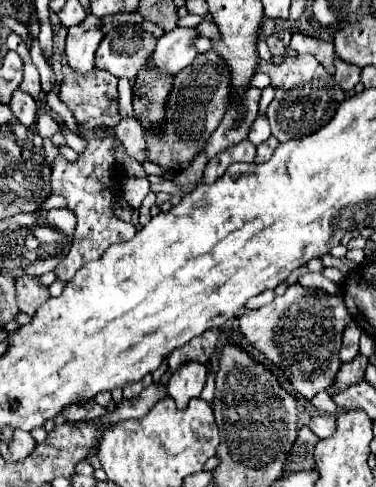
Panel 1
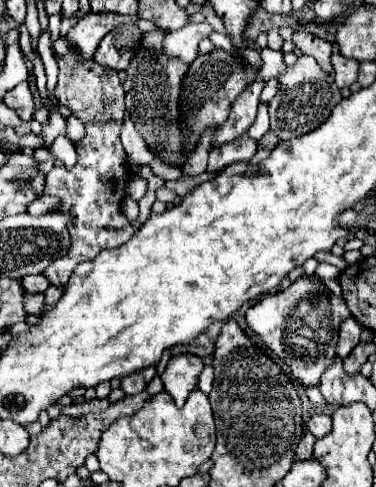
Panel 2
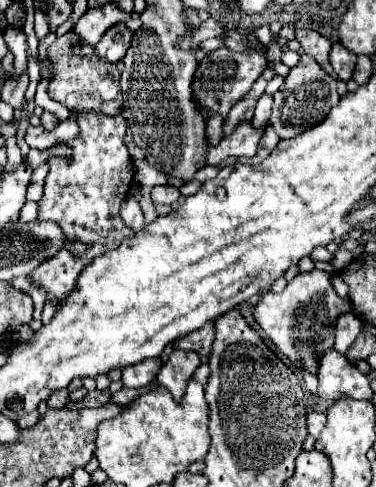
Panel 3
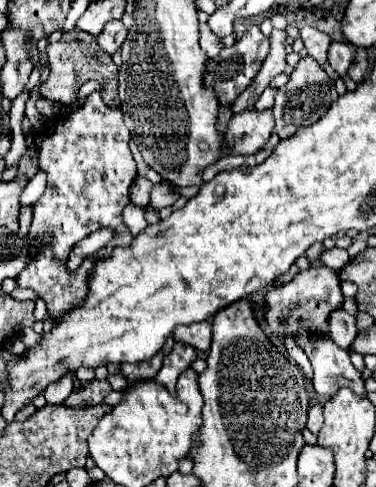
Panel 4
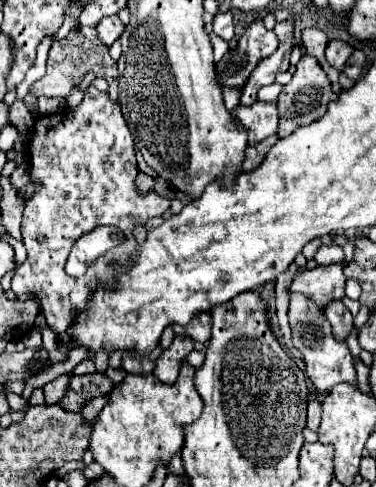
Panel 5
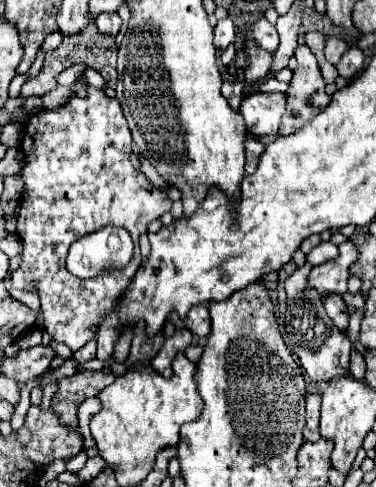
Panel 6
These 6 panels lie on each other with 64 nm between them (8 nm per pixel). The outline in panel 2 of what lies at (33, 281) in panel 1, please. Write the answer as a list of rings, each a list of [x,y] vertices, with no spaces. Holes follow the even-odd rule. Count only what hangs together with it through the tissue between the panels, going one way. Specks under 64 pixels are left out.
[[[24,292],[24,310],[30,316],[38,316],[44,306],[44,294],[28,294]]]

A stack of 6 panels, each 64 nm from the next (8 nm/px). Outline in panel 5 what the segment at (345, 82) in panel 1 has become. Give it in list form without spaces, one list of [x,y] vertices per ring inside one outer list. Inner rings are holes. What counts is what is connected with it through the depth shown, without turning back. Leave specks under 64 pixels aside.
[[[330,40],[328,48],[326,48],[326,60],[330,66],[334,66],[338,72],[342,72],[346,60],[352,56],[354,46],[342,42],[342,40]]]

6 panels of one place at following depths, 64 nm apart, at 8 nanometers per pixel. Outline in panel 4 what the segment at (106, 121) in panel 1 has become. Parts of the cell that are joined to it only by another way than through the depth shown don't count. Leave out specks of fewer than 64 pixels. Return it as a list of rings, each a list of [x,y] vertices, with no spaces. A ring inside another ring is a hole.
[[[76,28],[68,30],[64,36],[66,38],[48,46],[50,76],[40,86],[40,94],[46,96],[48,100],[72,106],[78,96],[68,96],[68,94],[76,94],[80,90],[80,86],[88,80],[98,80],[102,84],[102,88],[98,92],[100,92],[104,104],[108,104],[110,108],[118,108],[120,106],[120,100],[118,100],[118,66],[112,62],[110,56],[106,56],[106,52],[100,50],[94,36],[90,36],[86,32],[80,32]],[[68,36],[80,36],[80,38],[68,38]]]

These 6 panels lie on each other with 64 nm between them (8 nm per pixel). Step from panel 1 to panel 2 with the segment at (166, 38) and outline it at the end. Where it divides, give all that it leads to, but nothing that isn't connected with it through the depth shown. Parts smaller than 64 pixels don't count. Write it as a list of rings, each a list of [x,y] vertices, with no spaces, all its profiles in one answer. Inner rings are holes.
[[[208,22],[188,24],[180,30],[166,32],[162,40],[162,52],[168,58],[178,58],[180,62],[191,64],[199,55],[200,40],[208,38],[210,32],[212,32],[212,26]]]

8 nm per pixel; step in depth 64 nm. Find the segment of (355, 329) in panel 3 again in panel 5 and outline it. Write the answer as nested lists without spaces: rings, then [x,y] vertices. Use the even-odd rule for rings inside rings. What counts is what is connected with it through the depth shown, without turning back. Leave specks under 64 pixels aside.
[[[336,300],[336,302],[328,304],[324,314],[326,314],[326,318],[328,318],[330,326],[332,326],[332,334],[336,336],[336,340],[346,342],[346,338],[350,336],[350,332],[354,328],[352,314],[346,310],[346,306],[340,300]]]

